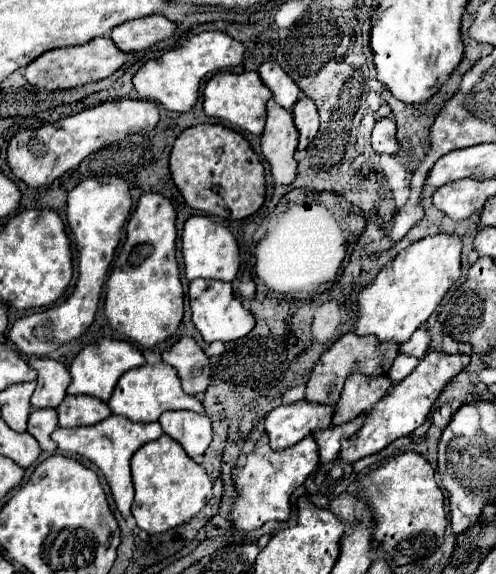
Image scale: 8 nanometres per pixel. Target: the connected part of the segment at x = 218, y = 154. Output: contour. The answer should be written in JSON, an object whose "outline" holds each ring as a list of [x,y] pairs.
{"outline":[[[198,124],[184,130],[174,142],[170,172],[188,206],[210,216],[242,220],[258,212],[266,200],[266,174],[258,154],[242,134],[224,124]]]}

